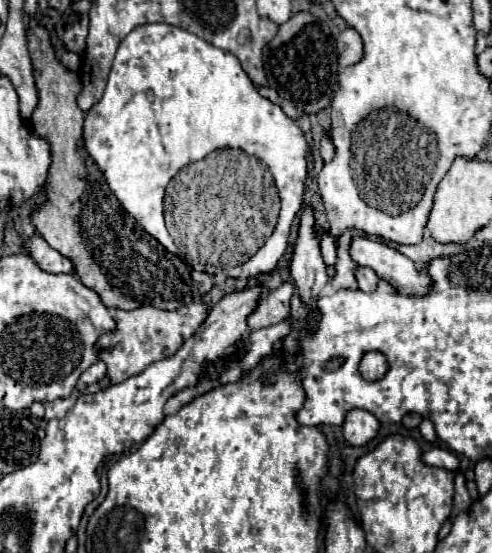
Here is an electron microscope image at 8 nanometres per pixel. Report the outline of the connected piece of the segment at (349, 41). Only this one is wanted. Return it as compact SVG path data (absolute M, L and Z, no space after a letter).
M354 29L342 31L336 47L340 67L350 67L362 59L362 37Z

